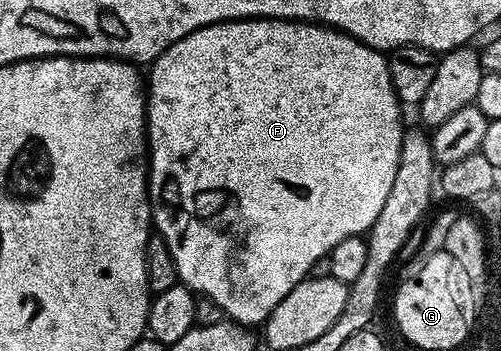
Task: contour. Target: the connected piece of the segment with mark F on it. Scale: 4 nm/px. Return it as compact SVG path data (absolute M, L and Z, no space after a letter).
M247 17L247 18L245 18L245 20L244 20L244 21L217 21L217 22L215 22L215 23L214 23L214 24L213 24L213 25L208 25L208 26L207 26L207 27L203 27L203 28L202 28L202 29L196 29L196 30L195 30L195 31L191 31L191 35L187 35L187 36L186 36L186 37L184 37L184 38L183 38L183 39L179 39L179 43L175 43L175 44L174 44L174 45L172 45L172 46L171 46L171 47L167 47L167 51L163 51L163 55L159 55L159 56L158 56L158 57L157 57L157 60L156 60L156 61L154 61L154 62L152 62L152 65L151 65L151 68L150 68L150 69L149 69L149 70L148 70L148 72L149 72L149 71L150 71L150 73L147 73L147 100L146 100L146 102L145 102L145 127L146 127L146 130L147 130L147 172L148 172L148 175L149 175L149 207L150 207L150 210L151 210L151 225L152 225L152 228L153 228L153 229L154 229L154 230L155 230L155 233L156 233L156 234L157 234L157 235L159 235L159 236L161 236L161 237L162 237L162 239L163 239L163 243L165 243L165 244L166 244L166 247L167 247L167 251L168 251L168 252L169 252L169 257L170 257L170 258L171 258L171 260L172 260L172 261L173 261L173 262L174 262L174 263L175 263L175 271L176 271L176 272L177 272L177 280L178 280L178 282L180 282L180 284L182 284L182 285L185 285L185 286L186 286L186 287L187 287L187 288L188 288L188 289L191 289L191 290L193 290L193 292L194 292L194 294L197 294L197 295L200 295L200 296L202 296L202 297L206 297L206 298L207 298L207 299L211 299L211 300L212 300L212 301L214 301L214 302L215 302L215 303L219 303L219 307L223 307L223 311L224 311L224 312L225 312L225 315L226 315L226 318L228 318L228 320L230 320L230 321L235 321L235 322L237 322L237 324L238 324L238 325L244 325L244 326L246 326L246 327L257 327L257 326L260 326L260 325L261 325L261 324L262 324L262 323L263 323L263 322L264 322L264 321L266 321L266 319L267 319L267 318L269 318L269 316L270 316L270 315L271 315L271 311L275 311L275 307L276 307L276 306L277 306L277 304L278 304L278 303L279 303L279 302L281 302L281 301L282 301L282 300L283 300L283 299L284 299L284 298L285 298L285 297L286 297L286 296L287 296L287 294L289 294L289 292L291 292L291 291L292 291L292 290L293 290L293 289L294 289L294 288L295 288L295 286L297 286L297 285L298 285L298 283L300 283L300 282L301 282L301 281L303 281L303 280L305 280L305 278L306 278L306 277L308 277L308 276L309 276L309 272L310 272L310 271L311 271L311 263L315 263L315 259L323 259L323 258L324 258L324 257L328 257L328 256L329 256L329 252L330 252L330 251L331 251L331 250L333 250L333 248L335 248L335 247L336 247L336 246L337 246L337 245L338 245L338 244L339 244L339 243L343 243L343 239L347 239L347 238L348 238L348 237L359 237L359 236L362 236L362 235L365 235L365 234L368 234L368 232L369 232L369 228L370 228L370 227L372 227L372 226L373 226L373 224L374 224L374 223L375 223L375 219L379 219L379 211L383 211L383 203L384 203L384 201L385 201L385 200L386 200L386 199L387 199L387 195L391 195L391 179L395 179L395 167L399 167L399 155L400 155L400 154L401 154L401 135L402 135L402 132L403 132L403 124L402 124L402 125L401 125L401 112L403 112L403 106L402 106L402 104L401 104L401 102L400 102L400 101L398 101L398 100L397 100L397 96L396 96L396 95L395 95L395 91L394 91L394 90L393 90L393 88L392 88L392 87L391 87L391 75L390 75L390 74L389 74L389 62L388 62L388 60L387 60L387 57L386 57L386 54L385 54L385 53L384 53L384 52L382 52L382 50L379 50L379 49L373 49L373 48L372 48L372 47L370 47L370 45L365 45L365 44L363 44L363 43L362 43L362 41L357 41L357 40L356 40L356 39L354 39L354 37L350 37L350 36L349 36L349 34L347 34L347 33L343 33L343 32L341 32L341 30L339 30L339 29L330 29L330 28L329 28L329 26L328 26L328 25L319 25L319 24L316 24L316 23L310 23L310 22L308 22L308 21L277 21L277 20L275 20L275 19L274 19L274 17Z

